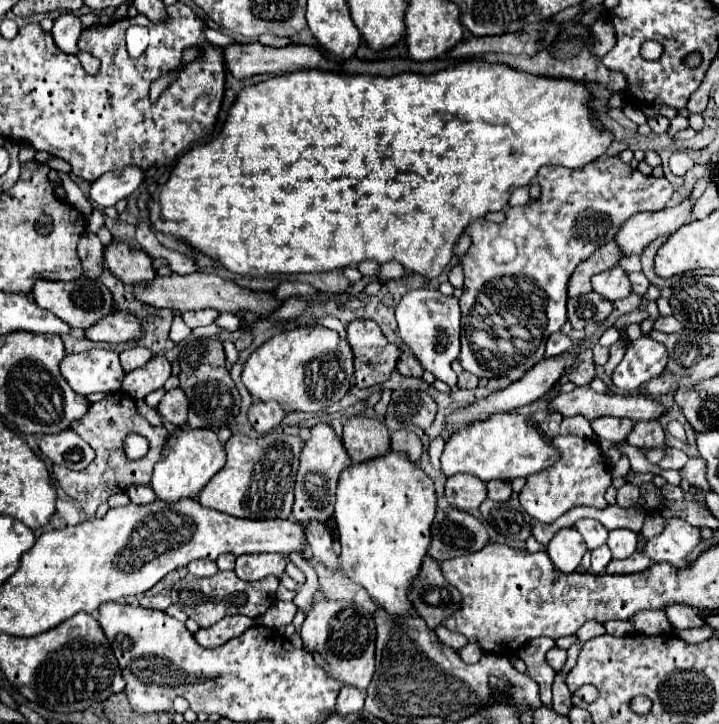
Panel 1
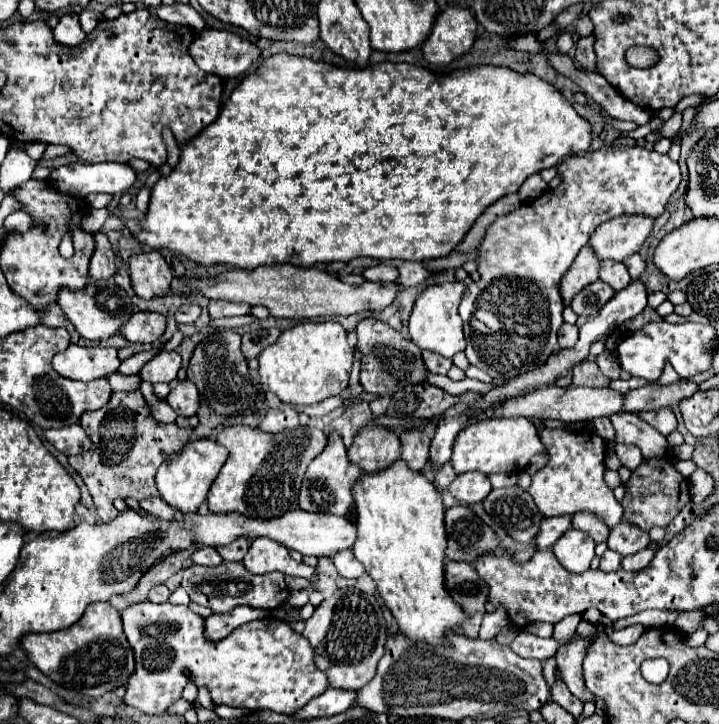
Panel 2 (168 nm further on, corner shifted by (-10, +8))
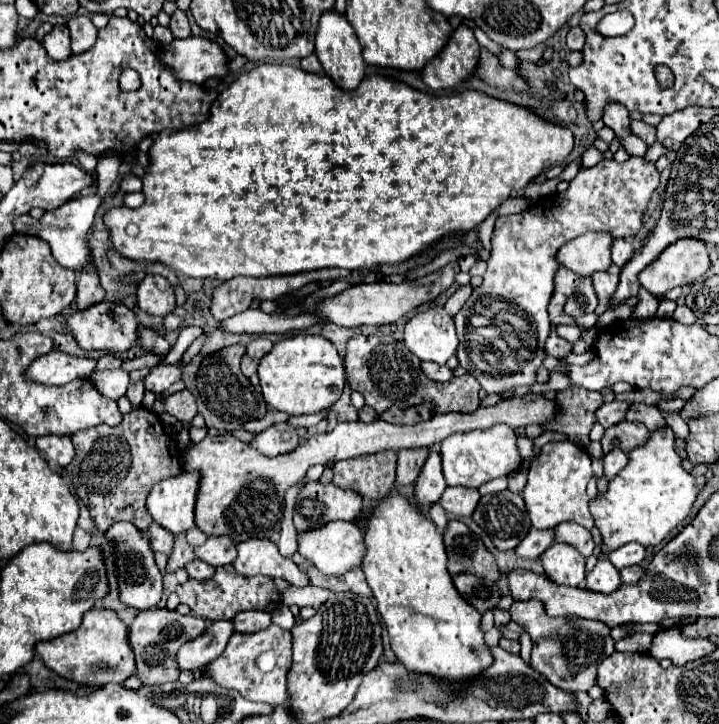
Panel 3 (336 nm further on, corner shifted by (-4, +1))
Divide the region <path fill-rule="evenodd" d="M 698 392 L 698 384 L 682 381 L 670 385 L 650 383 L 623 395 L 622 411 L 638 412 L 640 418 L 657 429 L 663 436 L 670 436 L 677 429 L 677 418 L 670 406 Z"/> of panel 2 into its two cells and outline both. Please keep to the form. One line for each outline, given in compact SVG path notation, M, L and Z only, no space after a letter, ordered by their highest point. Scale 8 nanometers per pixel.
M682 381L670 385L650 383L642 388L633 389L623 395L622 411L642 412L670 408L698 392L698 384Z
M660 408L655 411L638 412L640 418L648 422L650 426L657 429L663 436L670 436L671 432L677 429L677 418L670 408Z

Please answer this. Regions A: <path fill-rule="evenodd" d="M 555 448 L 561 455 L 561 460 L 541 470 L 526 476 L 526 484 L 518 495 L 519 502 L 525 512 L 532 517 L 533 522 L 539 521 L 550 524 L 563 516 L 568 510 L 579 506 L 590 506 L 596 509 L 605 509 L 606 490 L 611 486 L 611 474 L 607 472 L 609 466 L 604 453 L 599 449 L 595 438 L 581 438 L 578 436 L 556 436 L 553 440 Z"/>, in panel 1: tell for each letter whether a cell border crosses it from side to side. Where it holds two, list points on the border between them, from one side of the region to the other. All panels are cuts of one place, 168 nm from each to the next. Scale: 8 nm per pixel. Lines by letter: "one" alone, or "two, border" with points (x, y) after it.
A: one

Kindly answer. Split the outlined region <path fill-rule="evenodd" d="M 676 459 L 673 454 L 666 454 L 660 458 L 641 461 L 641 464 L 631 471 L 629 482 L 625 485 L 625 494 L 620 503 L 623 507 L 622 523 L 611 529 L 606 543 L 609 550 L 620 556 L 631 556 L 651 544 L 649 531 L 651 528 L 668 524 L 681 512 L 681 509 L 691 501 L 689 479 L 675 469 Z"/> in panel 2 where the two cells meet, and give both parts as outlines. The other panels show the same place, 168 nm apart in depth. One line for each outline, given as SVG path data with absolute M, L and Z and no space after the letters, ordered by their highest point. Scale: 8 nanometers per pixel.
M667 453L660 458L645 458L631 471L629 482L625 485L625 494L620 500L624 511L622 523L632 524L643 532L649 532L656 526L666 528L691 501L689 479L675 469L675 462L674 455Z
M619 523L615 528L611 529L606 543L609 550L613 550L620 556L631 556L651 544L649 533L643 532L632 524Z

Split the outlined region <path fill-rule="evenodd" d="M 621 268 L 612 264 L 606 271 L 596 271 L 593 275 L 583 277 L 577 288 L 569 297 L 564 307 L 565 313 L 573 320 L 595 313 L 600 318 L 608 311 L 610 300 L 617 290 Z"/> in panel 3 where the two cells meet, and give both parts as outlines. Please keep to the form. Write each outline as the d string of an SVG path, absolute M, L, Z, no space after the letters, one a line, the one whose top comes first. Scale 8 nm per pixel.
M612 264L606 271L596 271L593 275L590 275L593 288L595 288L595 294L598 298L598 306L596 311L597 318L600 318L602 313L608 311L610 300L617 290L617 286L620 279L621 268Z
M583 277L579 282L579 285L577 285L572 297L569 297L568 303L566 303L564 307L564 311L575 320L578 317L594 313L598 303L599 301L597 294L595 294L595 288L593 288L591 277Z

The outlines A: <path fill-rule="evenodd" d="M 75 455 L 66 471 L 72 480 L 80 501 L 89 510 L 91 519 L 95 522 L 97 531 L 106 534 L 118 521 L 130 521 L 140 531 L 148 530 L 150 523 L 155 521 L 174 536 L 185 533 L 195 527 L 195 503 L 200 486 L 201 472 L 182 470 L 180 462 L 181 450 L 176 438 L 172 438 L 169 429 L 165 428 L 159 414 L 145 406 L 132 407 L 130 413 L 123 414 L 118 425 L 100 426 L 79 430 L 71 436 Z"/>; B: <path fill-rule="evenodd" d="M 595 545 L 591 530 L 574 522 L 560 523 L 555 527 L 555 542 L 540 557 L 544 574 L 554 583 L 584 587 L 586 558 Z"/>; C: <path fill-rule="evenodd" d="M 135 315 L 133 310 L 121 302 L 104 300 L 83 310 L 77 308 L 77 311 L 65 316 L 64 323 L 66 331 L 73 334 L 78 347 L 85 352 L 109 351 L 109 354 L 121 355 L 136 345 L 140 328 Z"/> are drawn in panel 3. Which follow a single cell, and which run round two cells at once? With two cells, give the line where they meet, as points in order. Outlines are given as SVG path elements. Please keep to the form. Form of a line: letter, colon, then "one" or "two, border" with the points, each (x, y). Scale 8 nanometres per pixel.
A: two, border (181, 469), (177, 474), (161, 479), (146, 494), (145, 506), (153, 520)
B: two, border (555, 542), (571, 544), (585, 558)
C: one

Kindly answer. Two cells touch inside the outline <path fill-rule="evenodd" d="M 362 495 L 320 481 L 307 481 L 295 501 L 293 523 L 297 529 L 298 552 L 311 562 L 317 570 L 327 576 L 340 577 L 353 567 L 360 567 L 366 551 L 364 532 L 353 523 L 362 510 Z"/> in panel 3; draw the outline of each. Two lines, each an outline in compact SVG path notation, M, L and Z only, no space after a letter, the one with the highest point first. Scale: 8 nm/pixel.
M307 481L295 501L293 523L297 532L321 527L330 521L342 520L353 522L362 510L362 495L320 481Z
M342 520L330 521L321 527L298 532L296 543L298 552L304 559L327 576L340 577L353 567L360 567L366 551L364 532L353 522Z

